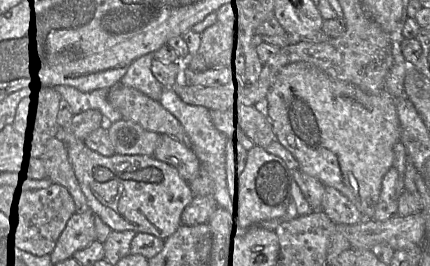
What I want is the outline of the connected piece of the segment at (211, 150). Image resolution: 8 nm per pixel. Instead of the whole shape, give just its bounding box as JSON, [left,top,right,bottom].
[159,86,250,212]

